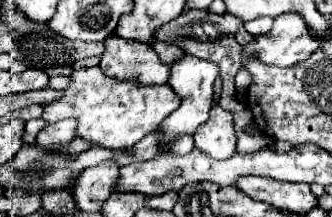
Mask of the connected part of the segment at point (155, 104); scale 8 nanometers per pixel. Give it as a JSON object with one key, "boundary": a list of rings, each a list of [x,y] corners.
{"boundary":[[[100,66],[74,70],[70,76],[72,84],[64,90],[60,100],[44,106],[42,118],[46,122],[58,122],[64,118],[76,118],[78,130],[76,136],[96,142],[102,148],[132,148],[144,136],[158,130],[164,116],[180,106],[180,96],[172,92],[168,84],[146,86],[136,80],[118,80],[100,70]]]}

